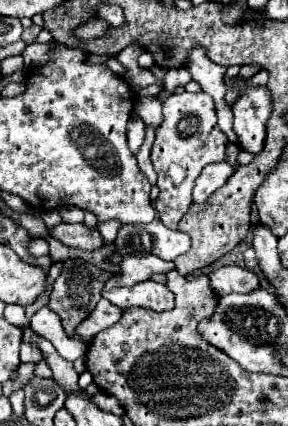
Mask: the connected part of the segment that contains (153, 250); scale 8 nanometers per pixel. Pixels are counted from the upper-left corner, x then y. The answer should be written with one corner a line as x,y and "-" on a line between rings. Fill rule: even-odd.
155,218
149,224
123,224
115,238
115,252
107,258
119,264
125,254
153,254
161,260
175,260
191,246
191,238
179,230
169,230

